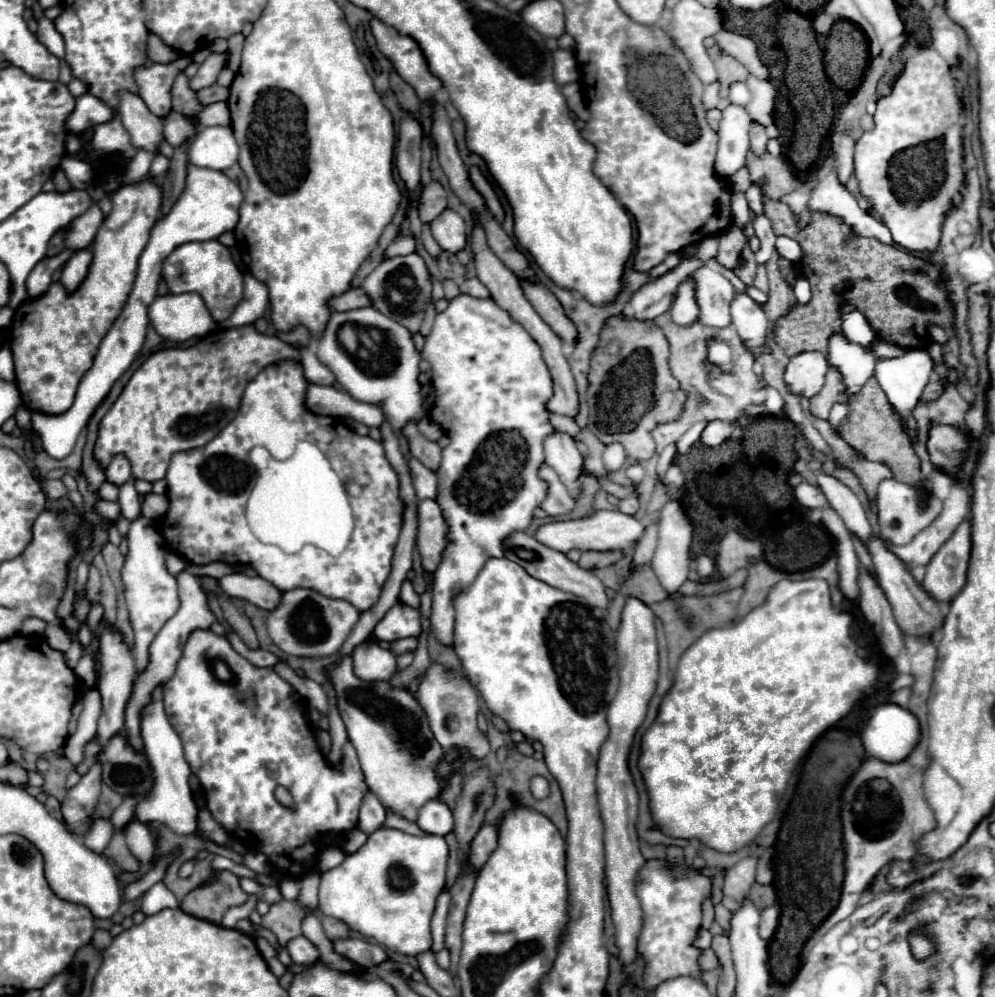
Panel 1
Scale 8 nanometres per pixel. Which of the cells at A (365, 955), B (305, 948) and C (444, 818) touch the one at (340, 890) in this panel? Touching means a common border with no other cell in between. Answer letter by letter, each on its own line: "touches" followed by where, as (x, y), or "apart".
A: touches (375, 942)
B: apart
C: touches (436, 834)

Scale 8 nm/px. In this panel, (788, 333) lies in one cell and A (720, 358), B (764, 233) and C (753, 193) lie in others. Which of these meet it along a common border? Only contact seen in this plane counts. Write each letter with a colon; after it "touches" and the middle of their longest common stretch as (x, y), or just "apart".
A: apart
B: touches (770, 224)
C: touches (763, 205)

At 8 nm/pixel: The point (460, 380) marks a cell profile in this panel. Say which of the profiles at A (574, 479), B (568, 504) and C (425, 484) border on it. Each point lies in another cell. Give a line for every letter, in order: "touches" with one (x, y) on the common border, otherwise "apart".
A: touches (543, 446)
B: touches (547, 484)
C: touches (437, 484)

